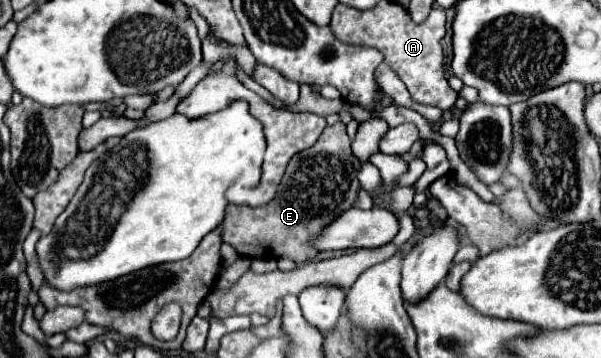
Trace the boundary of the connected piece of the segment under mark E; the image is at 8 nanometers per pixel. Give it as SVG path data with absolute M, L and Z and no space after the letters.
M338 122L334 126L326 126L324 132L320 134L318 142L312 148L302 150L300 154L296 154L290 160L286 174L282 178L282 184L278 188L278 194L270 204L258 206L258 208L228 206L228 210L224 214L224 222L218 226L222 230L222 242L232 244L238 250L238 254L250 256L250 258L290 258L296 264L312 260L318 252L308 244L306 230L308 230L308 234L318 234L338 214L342 214L344 210L354 206L356 192L360 188L358 178L356 178L358 170L360 170L360 160L350 150L350 138L346 134L346 124Z

